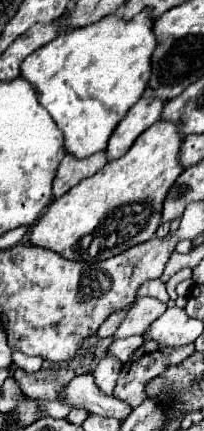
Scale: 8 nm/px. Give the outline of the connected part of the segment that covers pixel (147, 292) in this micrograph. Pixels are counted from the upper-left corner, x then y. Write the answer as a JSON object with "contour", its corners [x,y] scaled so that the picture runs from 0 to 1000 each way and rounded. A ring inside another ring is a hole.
{"contour":[[[730,650],[730,654],[711,654],[681,668],[681,677],[672,677],[672,691],[691,691],[691,687],[750,687],[750,691],[770,691],[789,701],[828,701],[833,696],[833,689],[819,687],[819,673],[809,673],[809,659],[789,650]]]}

